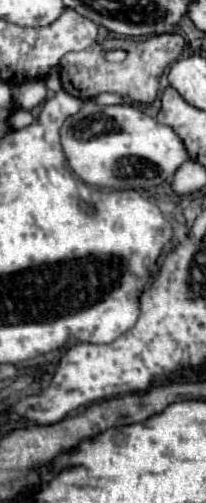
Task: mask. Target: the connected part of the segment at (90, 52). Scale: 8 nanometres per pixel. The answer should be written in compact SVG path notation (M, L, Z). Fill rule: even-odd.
M160 34L152 36L148 40L124 40L124 38L106 38L100 42L94 42L94 46L82 50L82 52L68 52L60 60L60 80L62 88L80 98L88 100L102 92L116 92L120 96L128 96L142 104L152 104L158 94L158 82L164 74L164 68L168 68L184 50L184 38L180 34ZM110 50L126 50L128 56L124 62L108 62L104 58Z

